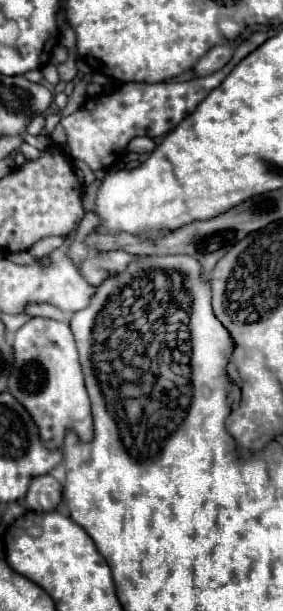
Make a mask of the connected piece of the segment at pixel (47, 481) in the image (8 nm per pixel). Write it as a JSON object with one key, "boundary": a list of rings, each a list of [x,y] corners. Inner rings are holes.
{"boundary":[[[36,476],[26,494],[26,508],[32,512],[52,512],[62,502],[62,484],[50,476]]]}

